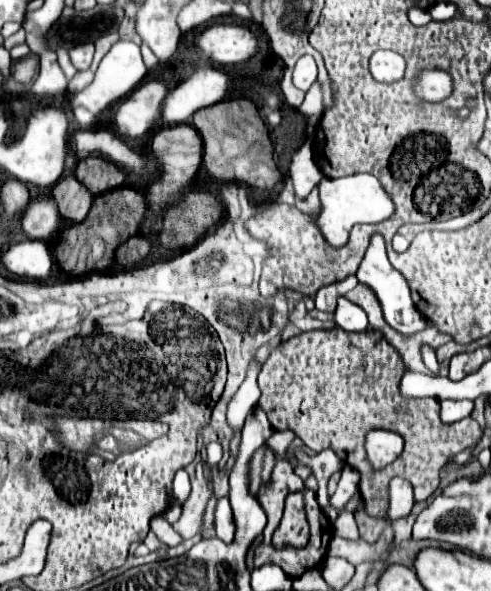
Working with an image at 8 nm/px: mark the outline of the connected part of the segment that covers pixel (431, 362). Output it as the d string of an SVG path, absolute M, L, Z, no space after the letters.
M423 347L421 353L423 353L423 363L425 363L425 367L427 367L431 373L439 375L439 361L437 361L437 357L435 357L435 351L433 351L431 347Z

